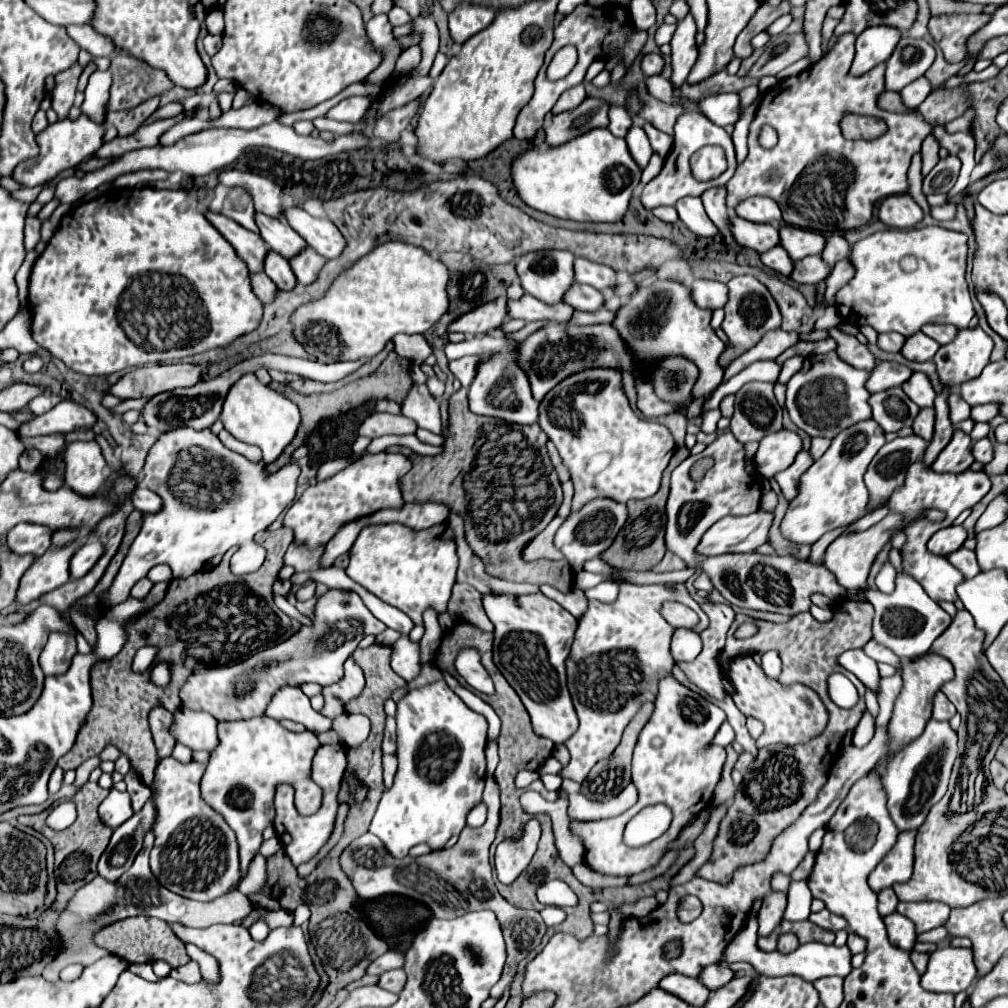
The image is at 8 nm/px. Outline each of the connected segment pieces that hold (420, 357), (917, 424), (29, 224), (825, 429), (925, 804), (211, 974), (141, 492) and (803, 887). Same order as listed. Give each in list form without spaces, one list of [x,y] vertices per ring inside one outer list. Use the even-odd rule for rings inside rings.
[[[397,334],[393,338],[395,342],[395,352],[407,360],[411,360],[413,364],[423,364],[427,356],[431,356],[431,346],[427,344],[427,340],[421,334]]]
[[[921,408],[917,418],[913,420],[913,432],[929,442],[933,436],[933,424],[935,424],[935,410],[933,408]]]
[[[37,216],[27,218],[27,222],[25,222],[25,248],[27,248],[27,250],[35,248],[35,244],[39,242],[41,224],[43,224],[43,222],[41,222]]]
[[[829,352],[821,362],[819,358],[807,358],[805,366],[787,384],[785,408],[791,420],[809,436],[823,436],[831,440],[841,430],[871,418],[871,408],[867,404],[869,392],[865,390],[867,378],[869,378],[867,370],[857,370],[845,364],[843,360],[839,360],[835,352]],[[827,394],[833,394],[833,402],[829,402]]]
[[[931,718],[923,734],[887,762],[883,786],[889,798],[887,800],[889,814],[899,830],[917,830],[925,822],[931,806],[937,804],[947,790],[955,758],[957,758],[957,734],[951,730],[949,722],[939,722]]]
[[[189,944],[187,946],[187,954],[191,960],[195,960],[199,964],[199,970],[201,970],[201,978],[207,982],[207,984],[217,984],[221,974],[219,974],[219,964],[217,960],[206,952],[200,950],[197,946]]]
[[[141,484],[131,492],[131,502],[135,509],[142,513],[155,513],[155,510],[161,506],[161,498]]]
[[[801,880],[801,882],[791,882],[789,886],[789,892],[787,892],[787,910],[783,914],[783,920],[789,920],[789,922],[795,922],[795,920],[805,920],[811,910],[811,892],[809,892],[809,886],[807,886],[807,880]]]

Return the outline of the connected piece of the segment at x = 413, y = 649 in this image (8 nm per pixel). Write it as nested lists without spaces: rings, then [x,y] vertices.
[[[401,636],[397,642],[391,646],[391,668],[403,678],[403,680],[413,680],[419,670],[421,670],[421,658],[419,658],[419,644],[411,642],[409,636]]]

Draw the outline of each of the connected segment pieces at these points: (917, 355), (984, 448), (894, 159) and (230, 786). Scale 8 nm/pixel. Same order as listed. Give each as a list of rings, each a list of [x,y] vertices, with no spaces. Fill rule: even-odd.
[[[917,332],[905,340],[901,354],[913,362],[927,362],[927,360],[933,360],[933,354],[937,350],[939,350],[939,344],[933,342],[933,338],[925,336],[923,332]]]
[[[987,438],[973,442],[973,450],[971,452],[975,454],[975,460],[979,460],[983,464],[989,464],[993,460],[993,444]]]
[[[845,34],[839,38],[835,48],[825,54],[817,64],[807,68],[805,72],[781,80],[773,90],[769,90],[755,112],[755,118],[749,128],[749,156],[743,164],[737,166],[735,176],[727,182],[727,208],[735,210],[739,202],[749,196],[769,196],[773,198],[783,212],[783,220],[791,226],[799,226],[805,230],[815,230],[823,236],[833,232],[845,232],[867,224],[873,218],[873,208],[879,200],[907,192],[907,168],[915,152],[921,150],[923,138],[933,132],[933,126],[923,118],[919,108],[911,112],[887,112],[877,106],[877,96],[885,90],[883,88],[883,72],[885,64],[879,64],[871,72],[853,78],[849,74],[851,62],[855,56],[855,36]],[[845,112],[861,112],[869,116],[883,118],[889,126],[887,134],[875,140],[845,140],[839,128],[839,122]],[[763,124],[769,124],[779,134],[779,144],[773,150],[765,150],[759,146],[757,136]]]
[[[259,716],[251,720],[237,722],[219,722],[219,744],[209,756],[209,764],[201,778],[201,796],[203,800],[217,810],[227,824],[237,834],[241,870],[247,874],[251,858],[259,852],[261,834],[265,826],[273,822],[275,808],[273,796],[279,784],[293,784],[298,792],[298,807],[301,815],[311,815],[321,806],[323,791],[315,782],[311,782],[311,760],[321,746],[317,736],[309,730],[289,732],[279,724],[279,720],[269,716]]]

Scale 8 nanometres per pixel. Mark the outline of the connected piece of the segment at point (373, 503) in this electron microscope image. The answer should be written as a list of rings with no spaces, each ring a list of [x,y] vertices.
[[[369,454],[349,464],[335,476],[309,486],[285,514],[285,526],[295,532],[295,542],[309,548],[325,546],[333,534],[347,522],[373,514],[383,508],[399,508],[403,504],[399,478],[411,470],[411,462],[403,454]]]

